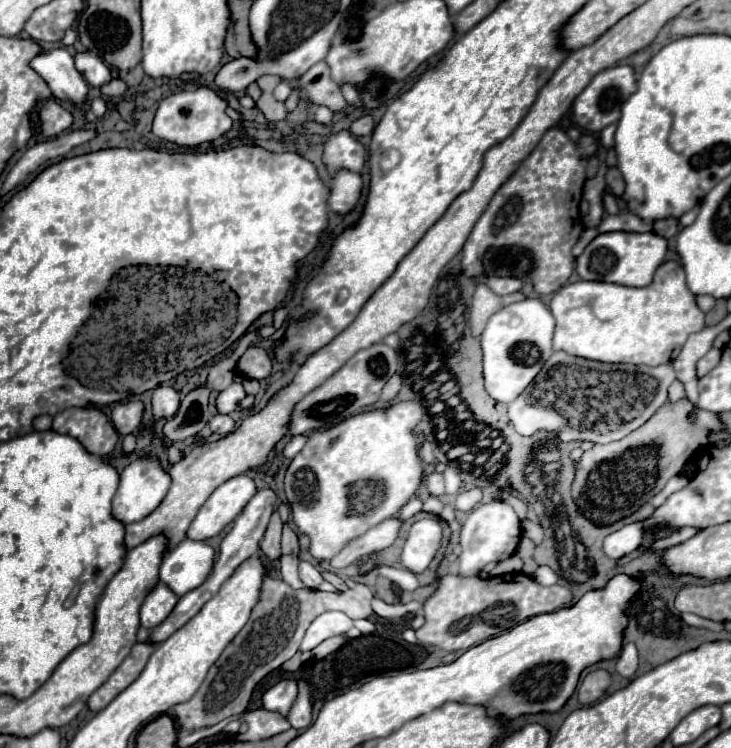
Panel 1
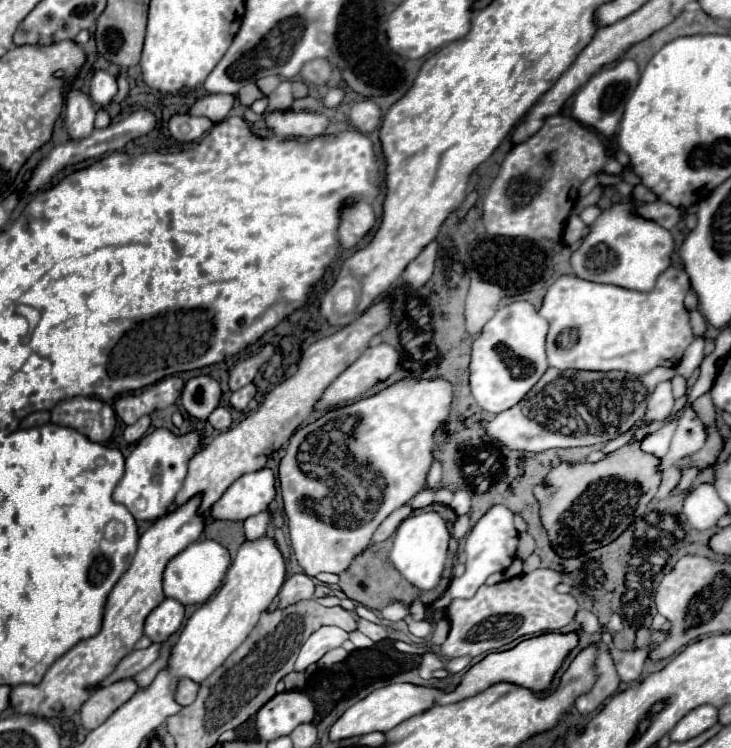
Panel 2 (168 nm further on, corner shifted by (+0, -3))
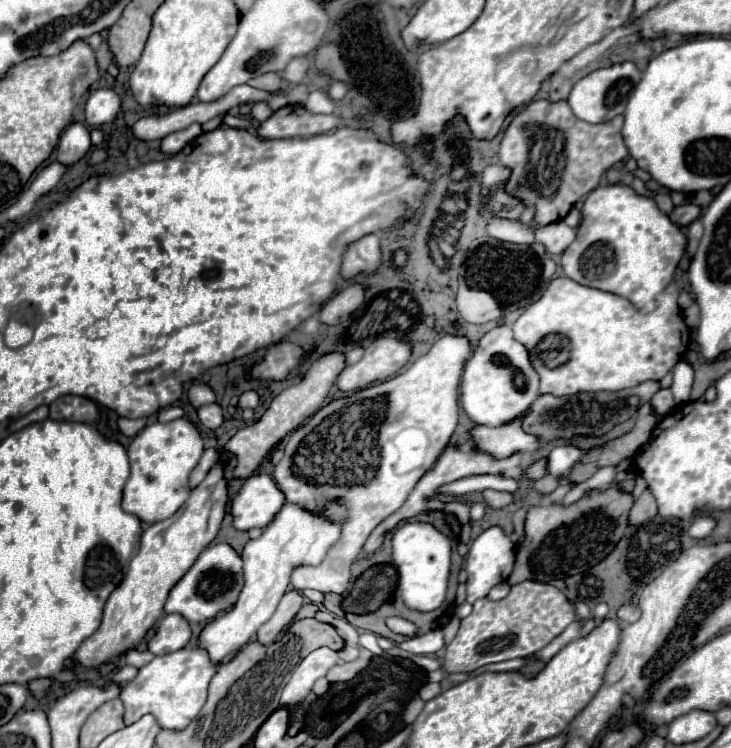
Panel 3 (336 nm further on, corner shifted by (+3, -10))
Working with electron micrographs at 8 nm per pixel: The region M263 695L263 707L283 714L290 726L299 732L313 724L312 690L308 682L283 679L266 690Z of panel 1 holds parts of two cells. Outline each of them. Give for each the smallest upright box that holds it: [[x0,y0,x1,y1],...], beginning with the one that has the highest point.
[[262,680,297,717],[287,680,313,732]]

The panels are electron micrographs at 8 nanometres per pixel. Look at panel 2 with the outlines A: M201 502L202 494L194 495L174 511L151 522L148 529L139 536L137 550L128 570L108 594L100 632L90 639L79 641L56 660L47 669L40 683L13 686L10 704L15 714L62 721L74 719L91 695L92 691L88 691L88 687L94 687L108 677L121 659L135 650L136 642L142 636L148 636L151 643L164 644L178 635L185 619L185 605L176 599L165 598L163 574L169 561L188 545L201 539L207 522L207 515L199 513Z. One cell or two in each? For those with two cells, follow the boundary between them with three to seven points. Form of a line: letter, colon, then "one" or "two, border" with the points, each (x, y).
A: two, border (165, 598), (147, 615), (143, 624), (143, 633), (145, 635)

